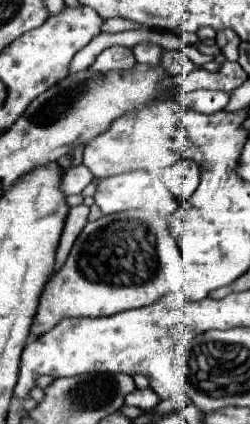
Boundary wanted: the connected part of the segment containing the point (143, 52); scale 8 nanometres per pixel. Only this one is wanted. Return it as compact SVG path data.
M151 43L133 47L133 53L135 53L135 59L145 65L159 65L161 57L163 57L163 49L157 45L151 45Z

